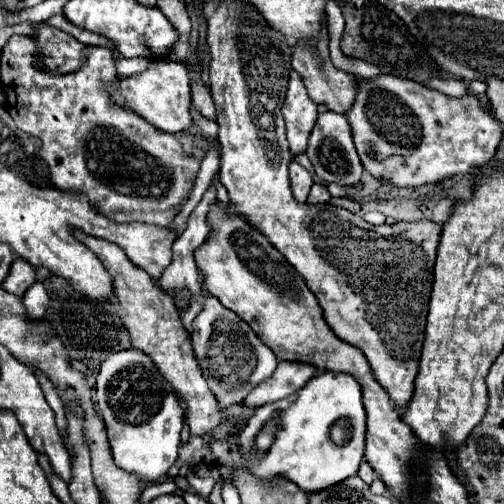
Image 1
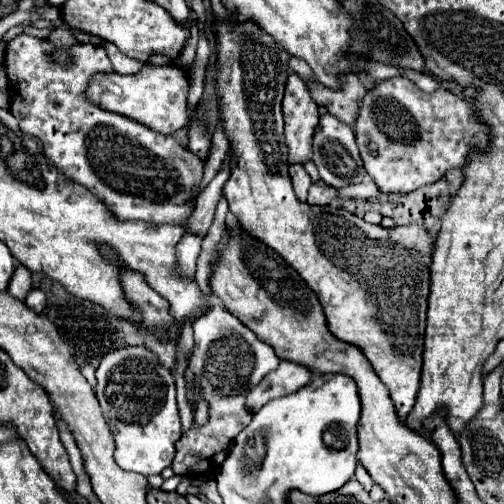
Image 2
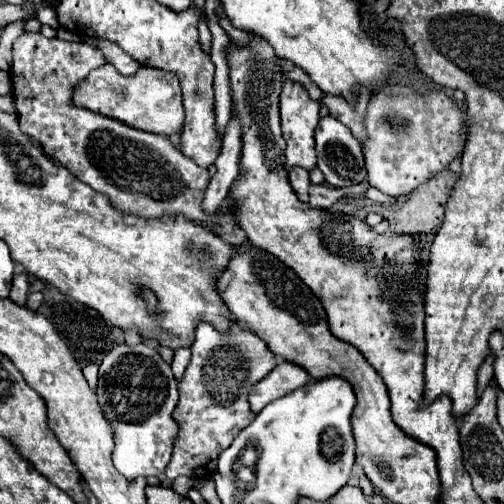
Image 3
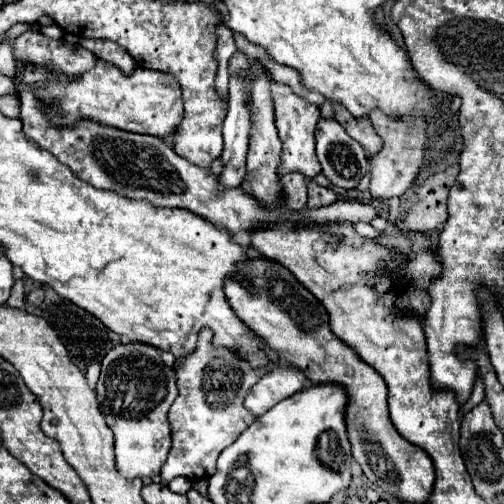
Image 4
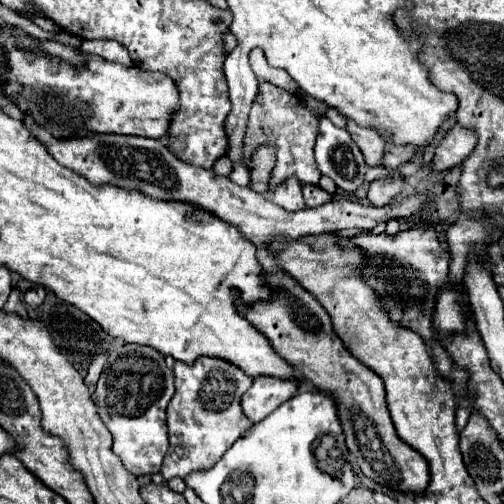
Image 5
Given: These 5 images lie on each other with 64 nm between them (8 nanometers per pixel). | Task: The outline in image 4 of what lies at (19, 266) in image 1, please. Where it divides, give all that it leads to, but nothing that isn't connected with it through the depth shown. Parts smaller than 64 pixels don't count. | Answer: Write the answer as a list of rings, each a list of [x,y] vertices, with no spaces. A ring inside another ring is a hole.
[[[22,280],[14,282],[12,294],[10,294],[10,298],[8,298],[6,304],[8,304],[10,308],[18,308],[18,310],[24,310],[24,308],[26,308],[26,306],[24,306],[24,284],[22,284]]]

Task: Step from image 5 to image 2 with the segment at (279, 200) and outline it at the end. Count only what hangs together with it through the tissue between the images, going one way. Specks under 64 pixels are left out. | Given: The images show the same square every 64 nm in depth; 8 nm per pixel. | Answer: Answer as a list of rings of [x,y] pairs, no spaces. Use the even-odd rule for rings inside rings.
[[[292,164],[290,166],[290,178],[292,178],[292,186],[294,186],[294,192],[298,196],[300,202],[306,202],[306,196],[308,196],[308,188],[312,184],[308,172],[304,170],[302,164]]]

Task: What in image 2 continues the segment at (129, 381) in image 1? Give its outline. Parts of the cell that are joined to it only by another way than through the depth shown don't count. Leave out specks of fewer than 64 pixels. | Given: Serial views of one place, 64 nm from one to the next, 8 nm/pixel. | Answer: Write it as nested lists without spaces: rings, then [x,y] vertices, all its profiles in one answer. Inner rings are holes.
[[[126,346],[102,358],[96,378],[96,396],[116,440],[116,464],[142,476],[160,474],[172,464],[174,444],[182,436],[172,372],[146,346]]]

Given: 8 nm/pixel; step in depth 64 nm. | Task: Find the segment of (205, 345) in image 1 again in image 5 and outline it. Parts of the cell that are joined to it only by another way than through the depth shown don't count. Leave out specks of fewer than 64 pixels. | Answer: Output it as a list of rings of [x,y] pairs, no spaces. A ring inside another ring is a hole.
[[[200,358],[196,364],[174,364],[176,392],[168,404],[168,436],[170,448],[164,456],[162,476],[184,478],[188,472],[200,468],[212,468],[224,452],[252,426],[240,408],[242,394],[250,388],[252,378],[240,372],[240,368],[216,360]]]

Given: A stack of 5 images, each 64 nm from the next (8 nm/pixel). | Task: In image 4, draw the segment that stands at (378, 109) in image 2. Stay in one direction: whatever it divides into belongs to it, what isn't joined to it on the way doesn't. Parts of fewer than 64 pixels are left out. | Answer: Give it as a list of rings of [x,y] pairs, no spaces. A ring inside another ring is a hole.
[[[372,112],[372,124],[380,138],[384,140],[384,148],[370,160],[372,164],[372,178],[370,178],[370,196],[374,200],[386,200],[394,196],[402,196],[412,182],[416,180],[418,172],[424,168],[424,154],[428,144],[428,130],[424,120],[390,120],[382,112]]]

